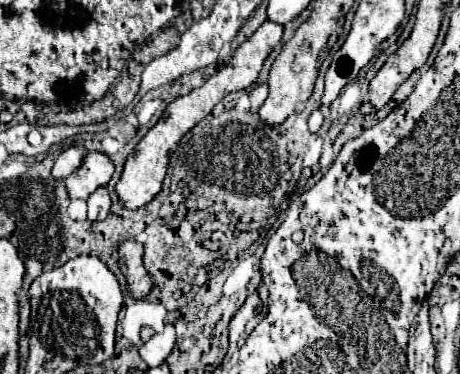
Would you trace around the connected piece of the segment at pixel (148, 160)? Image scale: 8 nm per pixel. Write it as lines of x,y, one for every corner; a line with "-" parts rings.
266,20
242,46
238,46
238,50
234,52
232,60
220,68
218,74
210,76
206,80
206,84
202,84
200,88
194,88
190,94
176,98
174,102
170,102
162,114
162,118
148,130
148,134
136,144
134,152
126,158
122,176
116,184
116,194
118,200
124,208
128,210
136,210
144,204
148,204
162,188
162,180
166,176
166,166
170,160
172,150
176,148
176,144
180,142
180,138
194,128
204,116
208,116
212,112
212,108
228,94
244,90
248,86
252,86
260,74
262,62
266,60
266,56
274,50
274,46
282,40
282,26
274,24
270,20

